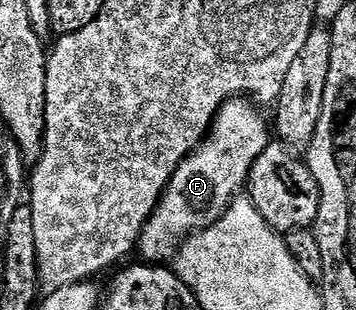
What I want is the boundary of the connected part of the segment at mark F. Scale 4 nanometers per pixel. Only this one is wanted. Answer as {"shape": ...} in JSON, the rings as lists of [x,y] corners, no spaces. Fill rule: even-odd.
{"shape":[[[231,97],[212,120],[212,127],[200,146],[180,164],[160,202],[144,225],[138,242],[138,253],[148,263],[168,263],[177,249],[194,233],[210,228],[232,205],[248,184],[248,176],[262,151],[270,143],[270,121],[263,117],[255,100]]]}

